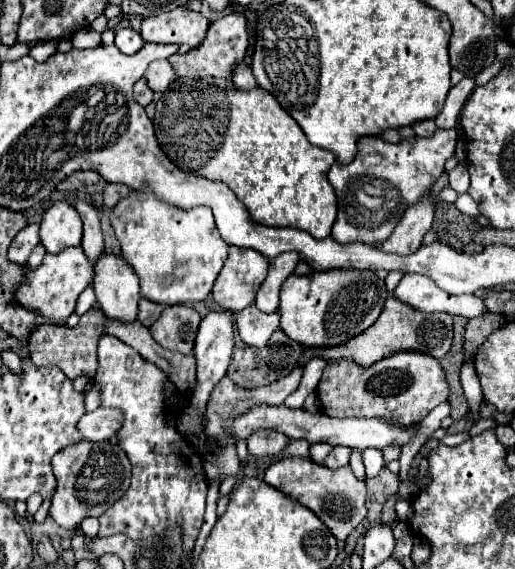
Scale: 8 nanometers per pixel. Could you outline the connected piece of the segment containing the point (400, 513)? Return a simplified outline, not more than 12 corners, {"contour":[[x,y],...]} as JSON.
{"contour":[[409,501],[396,502],[395,511],[400,521],[409,522],[413,510]]}

